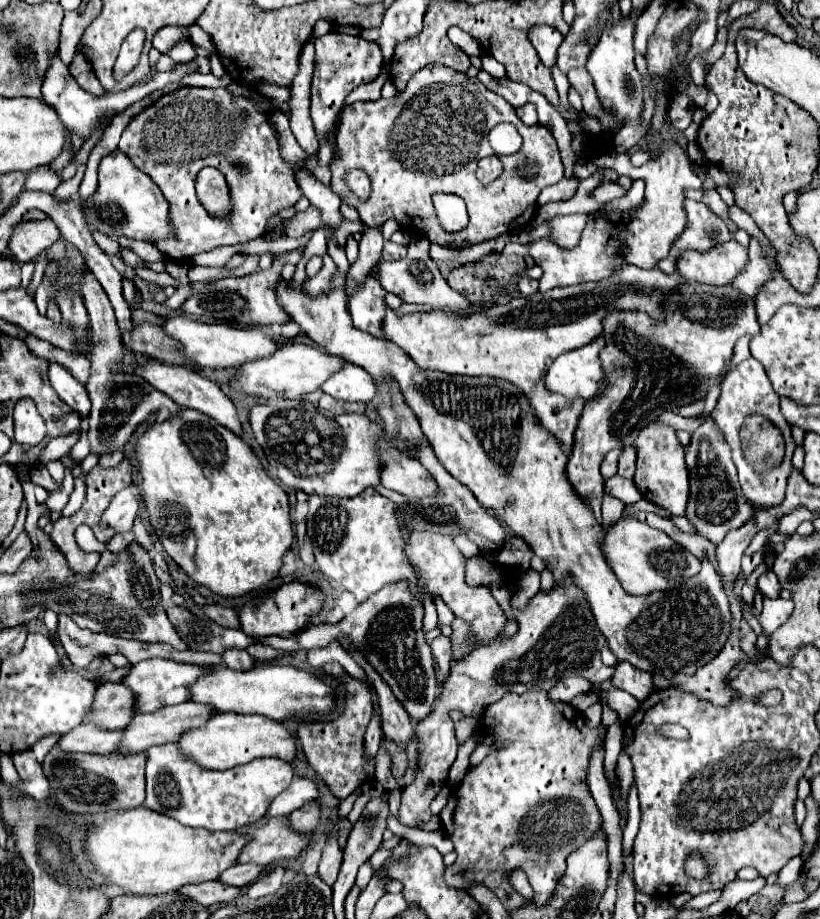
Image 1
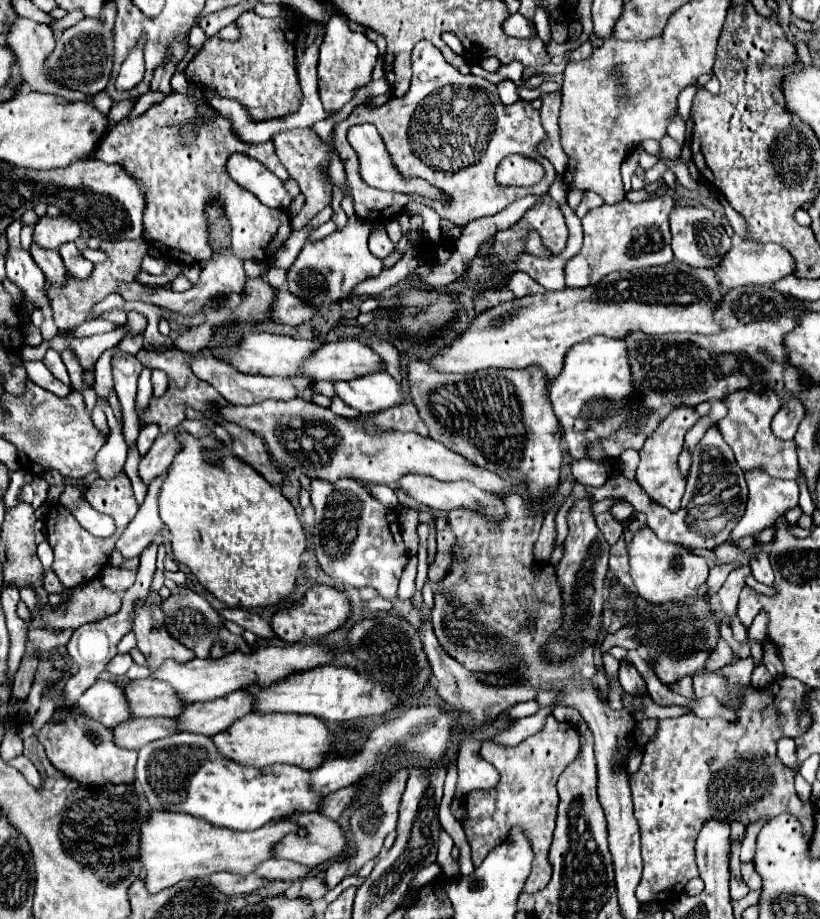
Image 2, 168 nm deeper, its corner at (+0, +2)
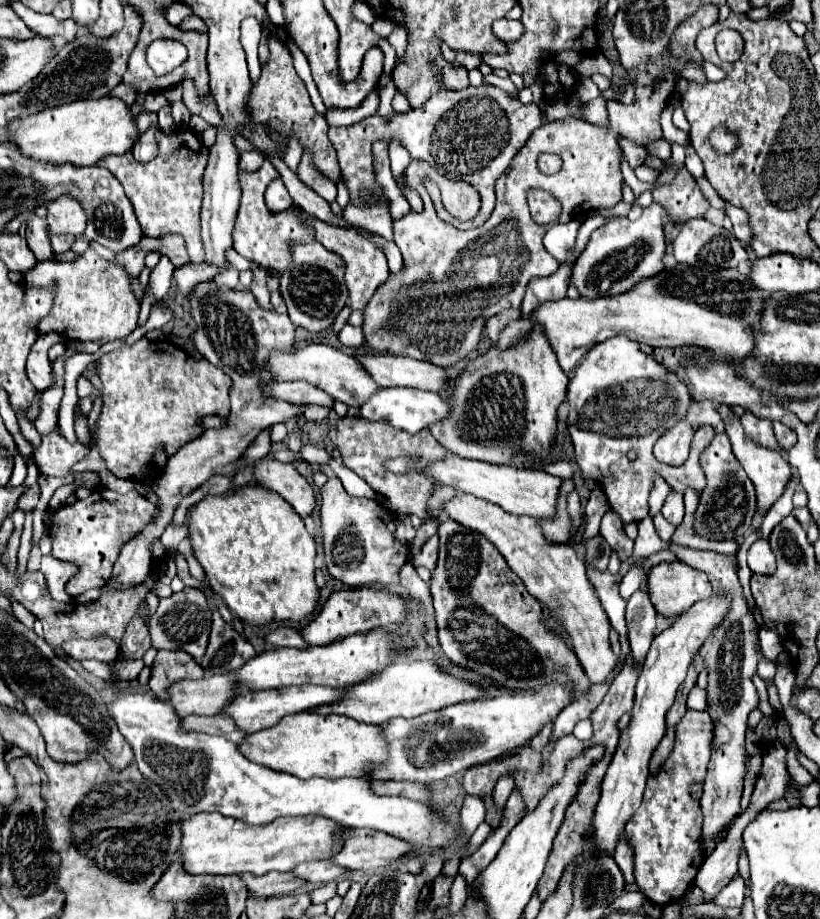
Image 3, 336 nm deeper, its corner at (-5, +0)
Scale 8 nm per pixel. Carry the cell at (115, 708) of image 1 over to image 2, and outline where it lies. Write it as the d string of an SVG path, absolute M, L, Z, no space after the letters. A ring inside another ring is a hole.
M144 678L144 680L130 680L122 684L130 714L134 718L148 718L148 716L168 716L174 718L182 710L182 702L176 698L172 688L166 682Z

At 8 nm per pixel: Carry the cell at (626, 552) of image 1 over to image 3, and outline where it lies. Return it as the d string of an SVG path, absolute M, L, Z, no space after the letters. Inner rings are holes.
M683 562L659 564L649 572L649 596L661 616L681 616L695 602L711 596L705 572Z

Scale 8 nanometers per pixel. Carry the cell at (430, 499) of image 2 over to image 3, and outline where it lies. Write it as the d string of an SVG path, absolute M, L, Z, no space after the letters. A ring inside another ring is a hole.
M459 494L445 504L445 514L459 524L483 534L505 558L509 568L523 580L525 588L543 602L551 616L563 626L573 650L593 684L603 684L617 668L617 656L609 644L609 618L597 598L593 584L585 576L585 564L571 544L549 542L539 526L539 520L529 516L513 516L473 494Z

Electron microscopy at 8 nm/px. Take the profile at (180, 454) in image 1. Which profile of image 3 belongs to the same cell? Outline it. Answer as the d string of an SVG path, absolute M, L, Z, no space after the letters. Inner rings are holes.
M257 484L233 492L231 496L207 496L189 510L189 540L195 558L201 562L211 590L223 598L229 610L243 622L253 626L269 626L273 622L295 620L301 622L313 614L319 602L319 588L315 584L315 556L317 546L309 536L303 518L285 504L285 500Z

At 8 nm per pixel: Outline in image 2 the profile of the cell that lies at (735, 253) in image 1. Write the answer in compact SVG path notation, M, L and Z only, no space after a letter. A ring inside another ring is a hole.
M740 240L736 246L732 246L728 250L728 256L724 256L714 270L718 274L720 286L730 290L730 288L736 288L736 286L746 286L746 284L772 284L772 282L776 282L776 280L794 272L794 260L778 244L762 244L762 242L752 242L752 240Z

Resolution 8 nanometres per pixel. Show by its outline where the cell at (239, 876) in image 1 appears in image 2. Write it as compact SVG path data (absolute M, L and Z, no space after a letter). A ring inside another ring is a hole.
M276 858L264 860L254 870L254 874L258 874L264 880L298 880L298 878L304 878L308 872L310 872L308 866L302 866L290 860L276 860Z

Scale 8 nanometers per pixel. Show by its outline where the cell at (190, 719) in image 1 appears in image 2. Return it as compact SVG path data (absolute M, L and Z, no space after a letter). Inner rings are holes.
M238 690L234 694L226 694L224 698L186 704L182 714L178 714L174 720L178 732L214 736L248 712L252 712L252 698Z

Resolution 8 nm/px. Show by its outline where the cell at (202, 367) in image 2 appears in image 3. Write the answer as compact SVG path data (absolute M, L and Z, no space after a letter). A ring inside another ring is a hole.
M305 380L275 382L275 384L267 386L265 392L269 396L281 398L281 400L287 400L293 404L317 404L317 406L325 406L325 408L333 408L333 404L335 404L335 400L327 392L321 392L321 388L315 388Z

